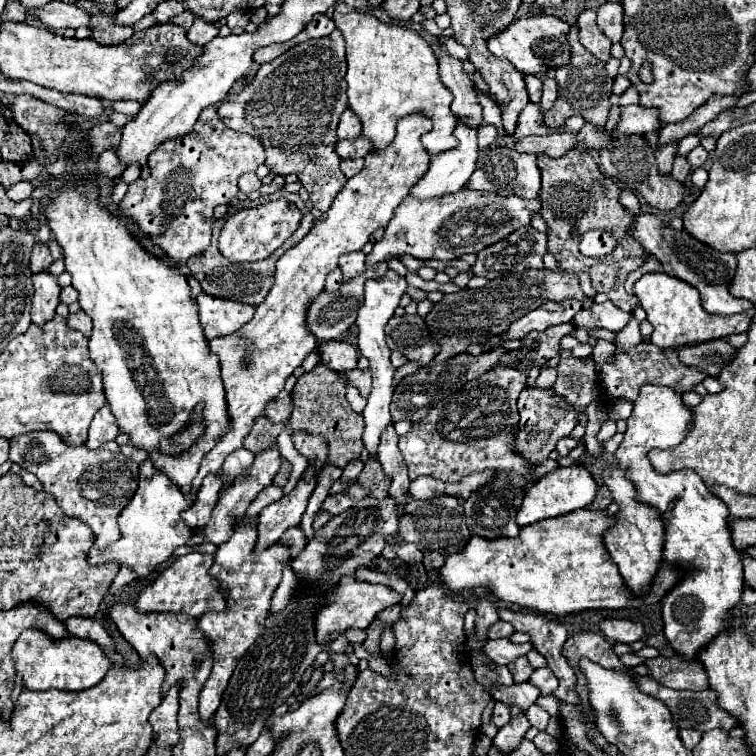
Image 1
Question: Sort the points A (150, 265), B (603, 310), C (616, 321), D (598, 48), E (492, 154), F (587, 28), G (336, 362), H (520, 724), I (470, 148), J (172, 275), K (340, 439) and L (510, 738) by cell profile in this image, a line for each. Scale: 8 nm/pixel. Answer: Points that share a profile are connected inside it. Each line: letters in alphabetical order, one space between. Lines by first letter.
A J
B C
D F
E
G
H L
I
K

